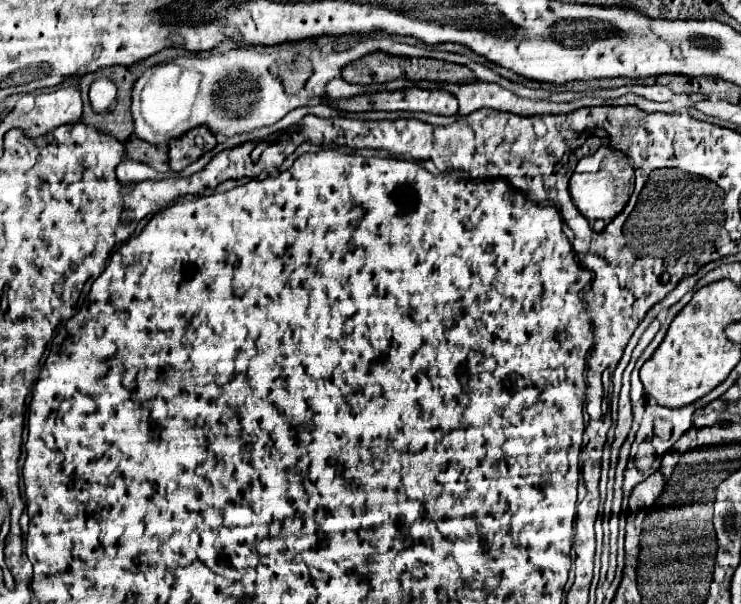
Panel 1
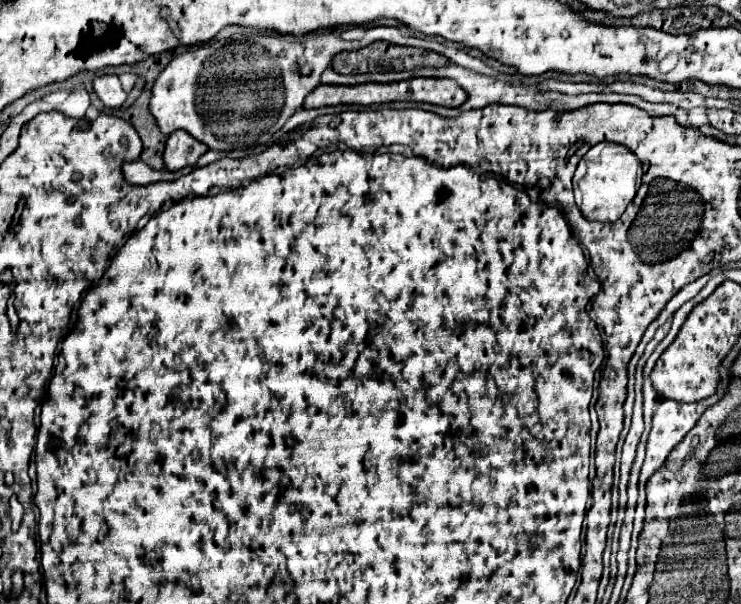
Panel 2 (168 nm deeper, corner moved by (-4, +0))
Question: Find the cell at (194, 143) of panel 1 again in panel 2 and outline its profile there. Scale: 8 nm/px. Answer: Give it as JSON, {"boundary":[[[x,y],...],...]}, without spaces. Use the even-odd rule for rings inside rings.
{"boundary":[[[177,130],[167,138],[165,146],[165,168],[181,170],[185,166],[193,166],[209,148],[201,144],[201,140],[189,136],[185,130]]]}

